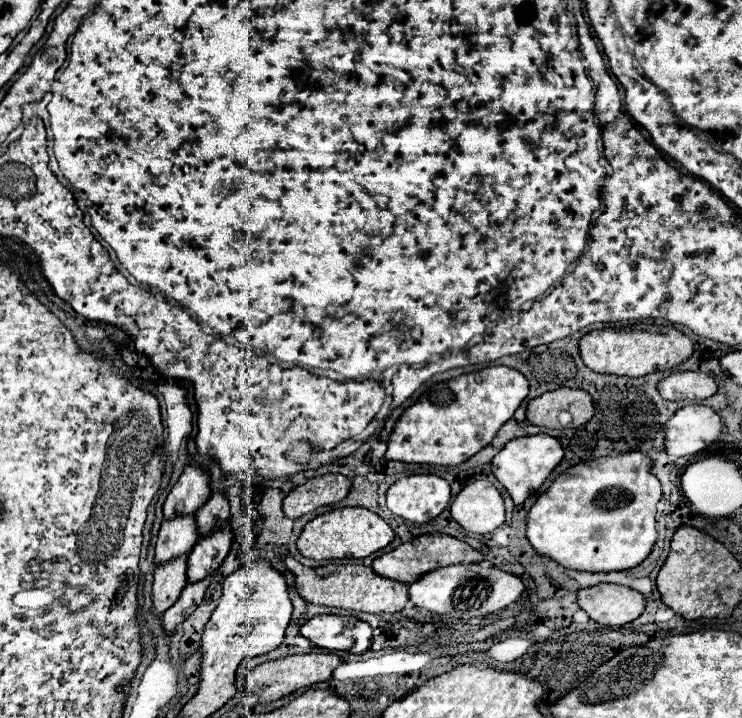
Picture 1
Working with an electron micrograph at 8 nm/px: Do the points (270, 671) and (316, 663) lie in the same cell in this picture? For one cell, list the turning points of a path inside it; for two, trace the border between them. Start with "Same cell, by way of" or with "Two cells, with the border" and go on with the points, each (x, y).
Same cell, by way of (293, 677)

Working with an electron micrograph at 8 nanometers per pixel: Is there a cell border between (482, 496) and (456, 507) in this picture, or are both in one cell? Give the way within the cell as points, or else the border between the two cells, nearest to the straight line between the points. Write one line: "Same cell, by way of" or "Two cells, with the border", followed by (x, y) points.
Same cell, by way of (469, 505)

